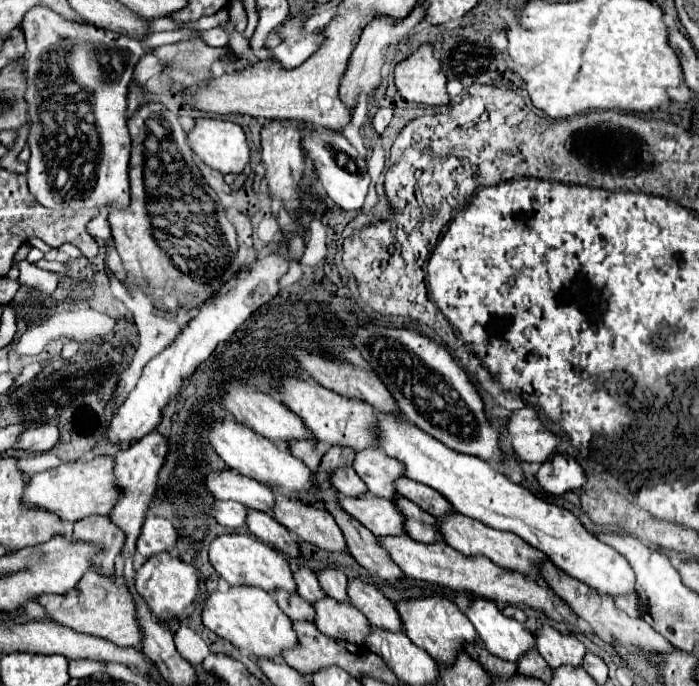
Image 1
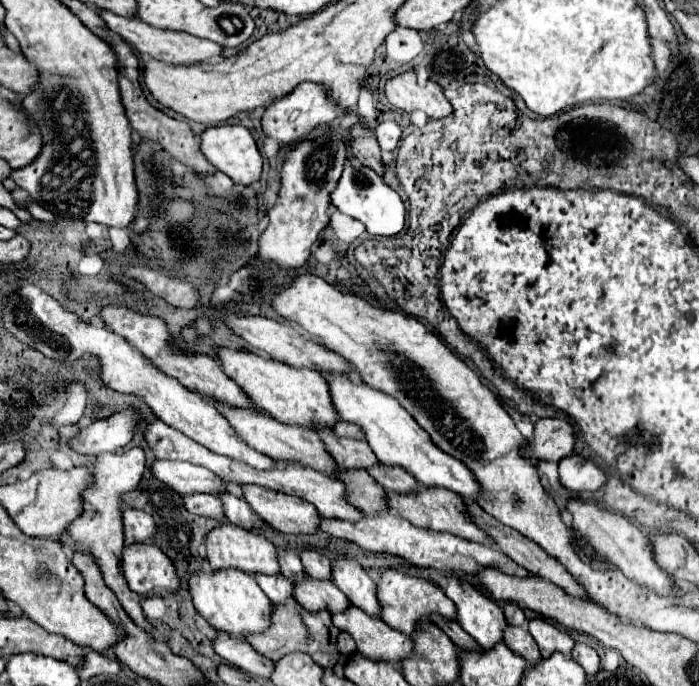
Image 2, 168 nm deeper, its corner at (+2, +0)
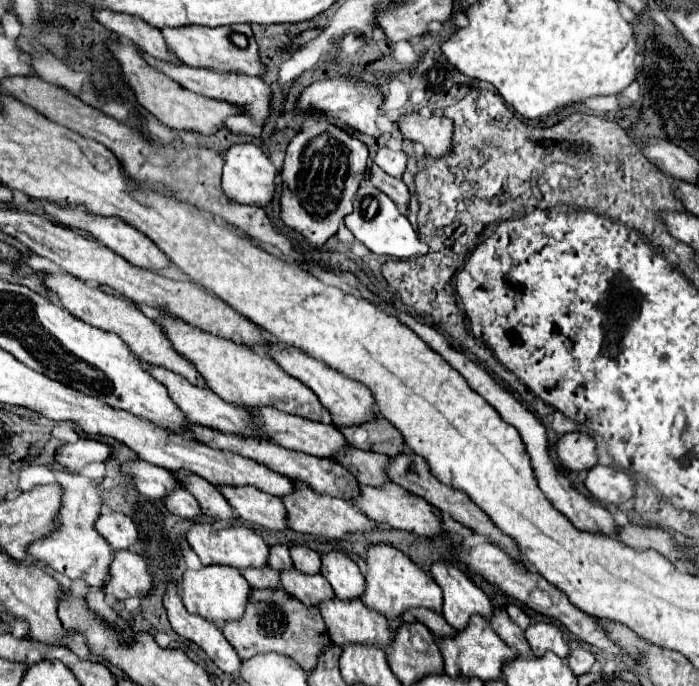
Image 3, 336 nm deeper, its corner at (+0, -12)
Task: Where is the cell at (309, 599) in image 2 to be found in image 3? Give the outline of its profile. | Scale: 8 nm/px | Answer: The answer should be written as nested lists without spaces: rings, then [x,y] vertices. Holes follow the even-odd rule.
[[[293,568],[289,572],[281,572],[281,582],[283,588],[307,608],[319,606],[323,600],[335,598],[331,584],[321,574],[309,576]]]

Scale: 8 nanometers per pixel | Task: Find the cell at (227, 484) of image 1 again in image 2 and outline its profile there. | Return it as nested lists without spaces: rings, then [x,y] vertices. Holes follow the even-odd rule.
[[[155,460],[151,466],[151,472],[157,480],[173,488],[177,494],[185,496],[189,492],[207,492],[217,494],[227,490],[225,482],[207,468],[181,462],[181,460]]]

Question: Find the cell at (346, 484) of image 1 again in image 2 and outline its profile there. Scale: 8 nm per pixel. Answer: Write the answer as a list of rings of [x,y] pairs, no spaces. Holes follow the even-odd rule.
[[[209,400],[227,420],[229,424],[233,426],[233,430],[241,436],[241,440],[245,444],[249,444],[251,448],[267,454],[269,458],[277,458],[277,460],[297,460],[305,466],[311,466],[319,472],[325,472],[331,476],[331,470],[335,466],[333,458],[329,454],[325,454],[325,448],[321,444],[321,440],[317,440],[317,434],[311,430],[311,428],[305,428],[305,426],[291,426],[291,424],[283,424],[283,422],[277,422],[273,416],[265,414],[263,410],[257,410],[257,408],[235,408],[235,406],[229,406],[229,404],[221,404],[217,400]]]

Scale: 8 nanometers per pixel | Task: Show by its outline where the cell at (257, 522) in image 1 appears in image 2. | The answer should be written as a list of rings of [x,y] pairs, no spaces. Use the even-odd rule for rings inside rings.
[[[221,492],[221,494],[217,494],[217,498],[223,502],[225,516],[227,516],[227,520],[229,520],[231,524],[237,524],[237,526],[247,528],[247,530],[253,528],[253,524],[251,524],[253,510],[249,508],[249,504],[245,504],[243,498],[233,496],[231,492]]]

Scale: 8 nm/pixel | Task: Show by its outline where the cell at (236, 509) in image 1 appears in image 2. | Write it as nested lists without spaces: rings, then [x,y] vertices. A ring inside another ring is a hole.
[[[189,494],[183,496],[183,506],[185,510],[189,510],[191,514],[199,514],[199,516],[209,516],[209,518],[221,518],[221,500],[217,500],[217,496],[213,494]]]

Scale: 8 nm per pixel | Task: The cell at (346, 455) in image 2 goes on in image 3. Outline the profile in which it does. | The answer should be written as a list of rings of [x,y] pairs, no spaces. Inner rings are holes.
[[[259,408],[259,410],[253,410],[251,416],[255,416],[259,426],[263,428],[263,432],[267,432],[283,448],[307,452],[307,454],[319,456],[319,458],[335,458],[335,454],[347,446],[345,436],[333,424],[319,424],[313,420],[305,420],[301,416],[291,416],[291,414],[279,412],[275,408]]]

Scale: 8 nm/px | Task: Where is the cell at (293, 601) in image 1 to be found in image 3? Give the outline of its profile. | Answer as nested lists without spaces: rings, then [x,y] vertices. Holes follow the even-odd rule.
[[[269,566],[263,570],[257,568],[247,568],[241,572],[243,578],[251,584],[251,588],[261,588],[261,590],[279,590],[281,588],[281,580],[279,580],[279,572],[271,570]]]

